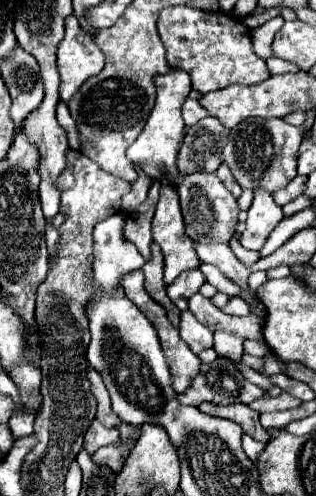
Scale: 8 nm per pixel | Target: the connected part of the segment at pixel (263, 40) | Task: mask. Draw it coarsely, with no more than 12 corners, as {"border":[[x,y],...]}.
{"border":[[281,16],[251,30],[253,50],[259,58],[271,56],[275,32]]}

